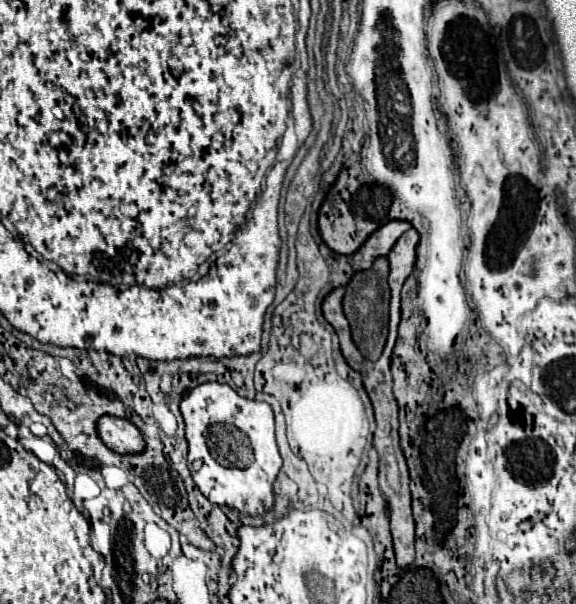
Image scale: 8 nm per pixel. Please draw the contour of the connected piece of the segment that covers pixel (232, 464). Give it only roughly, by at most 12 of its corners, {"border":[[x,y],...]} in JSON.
{"border":[[182,394],[188,468],[212,504],[272,508],[270,404]]}

